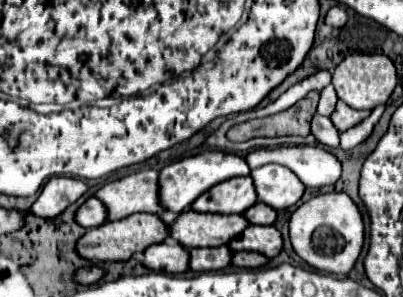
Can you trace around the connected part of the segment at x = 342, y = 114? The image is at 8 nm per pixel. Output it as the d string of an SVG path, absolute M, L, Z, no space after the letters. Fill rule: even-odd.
M338 100L336 110L334 110L334 114L332 114L330 118L332 118L332 122L334 122L336 130L344 132L344 130L348 130L348 128L356 126L358 122L362 122L368 114L370 114L368 110L354 110L354 108L350 108L348 104L344 104L342 100Z

